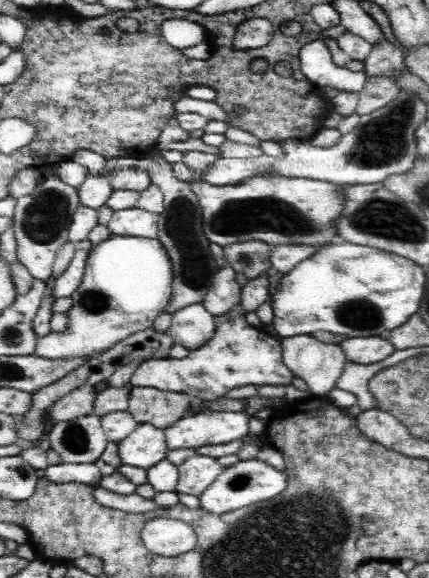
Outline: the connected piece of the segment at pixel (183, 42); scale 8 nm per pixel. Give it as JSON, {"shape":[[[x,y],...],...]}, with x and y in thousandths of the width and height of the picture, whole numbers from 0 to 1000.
{"shape":[[[396,28],[373,43],[373,59],[385,74],[417,87],[485,73],[473,42],[443,36],[434,28],[424,31]]]}

